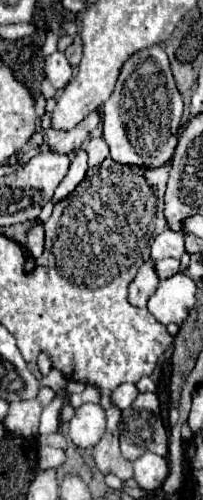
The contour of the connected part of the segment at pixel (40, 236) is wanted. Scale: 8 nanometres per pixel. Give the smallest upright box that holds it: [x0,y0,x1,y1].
[25,221,44,259]

